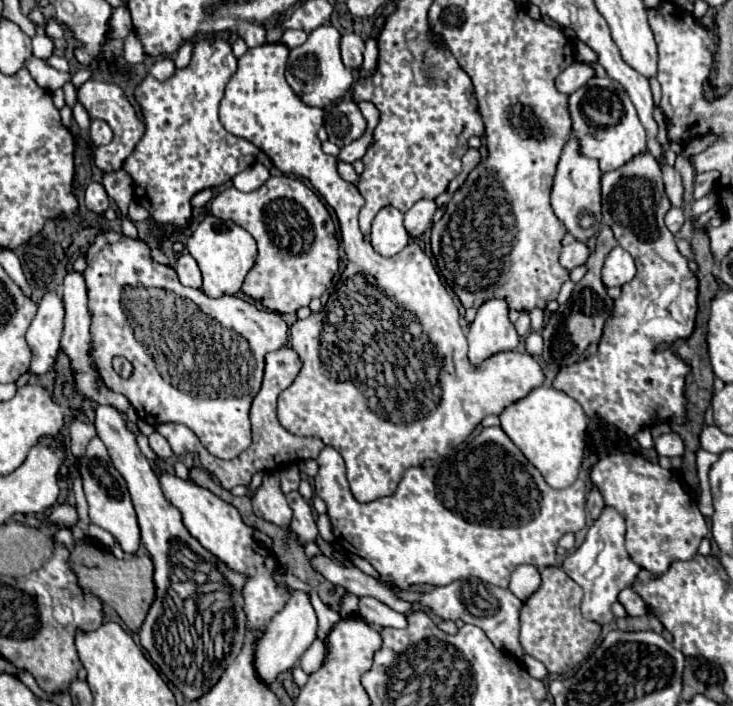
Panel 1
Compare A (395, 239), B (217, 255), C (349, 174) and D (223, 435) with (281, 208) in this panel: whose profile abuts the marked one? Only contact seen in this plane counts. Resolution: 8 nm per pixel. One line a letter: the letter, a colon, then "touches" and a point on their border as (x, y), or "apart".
A: apart
B: touches (251, 237)
C: apart
D: touches (273, 311)

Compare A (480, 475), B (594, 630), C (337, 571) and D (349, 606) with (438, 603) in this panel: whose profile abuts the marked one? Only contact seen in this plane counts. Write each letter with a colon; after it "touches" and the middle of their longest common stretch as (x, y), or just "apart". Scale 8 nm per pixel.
A: touches (475, 577)
B: touches (519, 630)
C: touches (402, 597)
D: apart

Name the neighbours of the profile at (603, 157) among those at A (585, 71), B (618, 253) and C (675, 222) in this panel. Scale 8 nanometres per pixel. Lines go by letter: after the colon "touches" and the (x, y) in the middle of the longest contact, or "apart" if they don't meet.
A: touches (582, 85)
B: apart
C: apart

